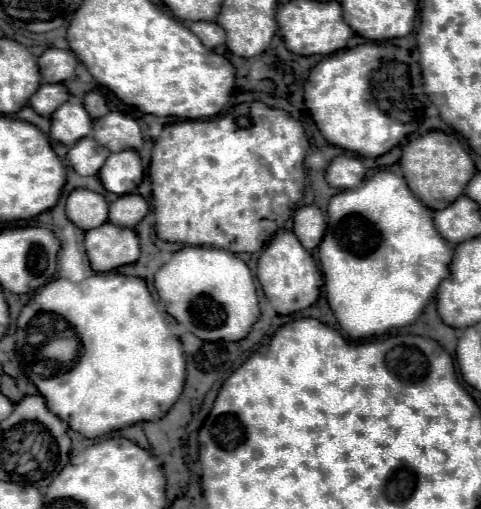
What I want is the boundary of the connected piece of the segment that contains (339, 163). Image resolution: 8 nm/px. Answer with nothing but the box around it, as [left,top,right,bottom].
[326,156,366,190]

